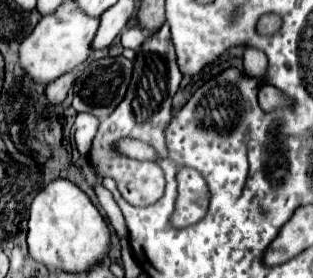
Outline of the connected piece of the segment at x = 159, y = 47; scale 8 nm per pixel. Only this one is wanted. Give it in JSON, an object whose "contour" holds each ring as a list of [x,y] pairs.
{"contour":[[[165,23],[151,39],[143,43],[143,49],[139,51],[135,59],[133,79],[129,83],[125,99],[117,105],[117,109],[101,121],[99,131],[93,139],[91,151],[89,151],[89,165],[97,177],[103,177],[103,167],[107,167],[107,145],[113,143],[113,139],[119,137],[135,137],[141,139],[157,149],[161,157],[167,157],[167,145],[165,145],[165,127],[171,121],[171,99],[179,89],[183,75],[175,61],[175,47],[171,41],[169,25]]]}

